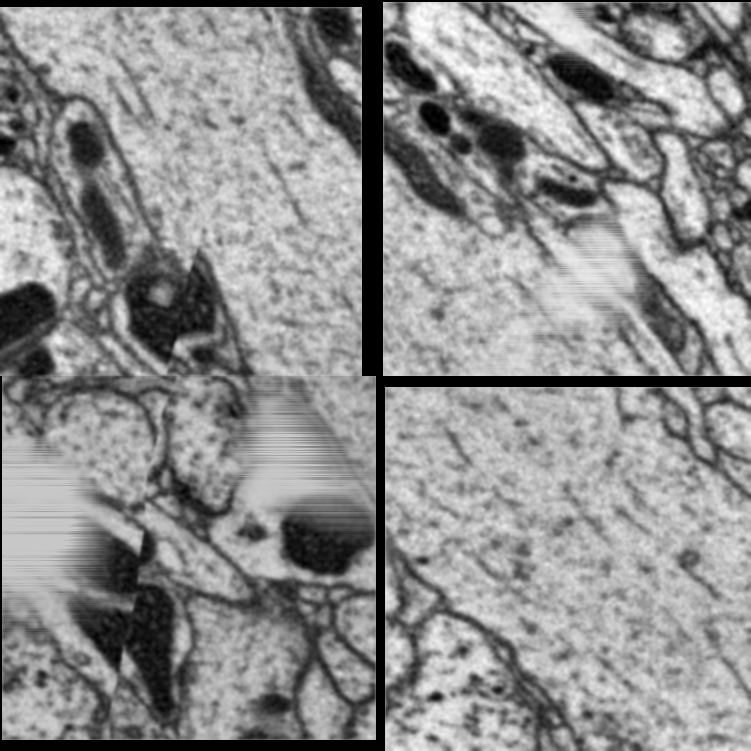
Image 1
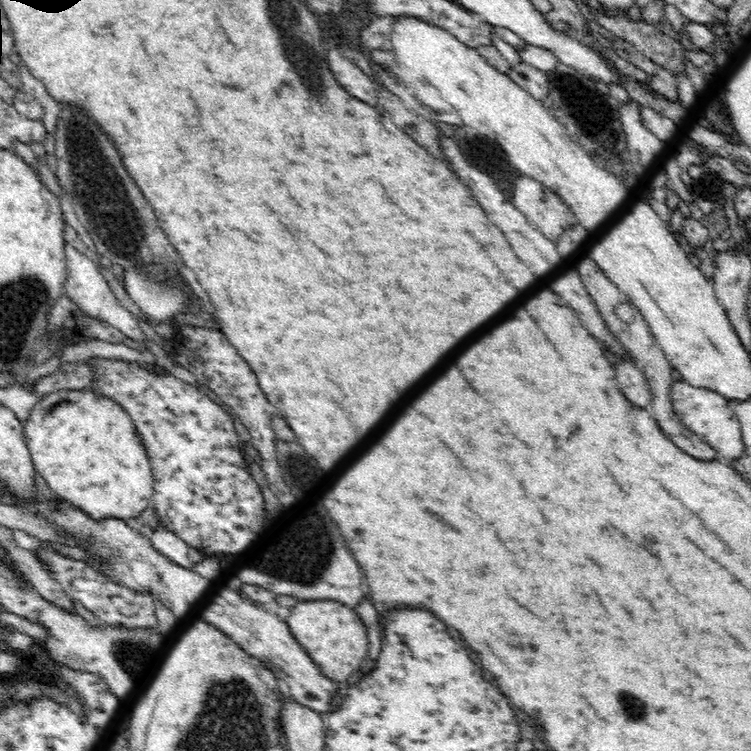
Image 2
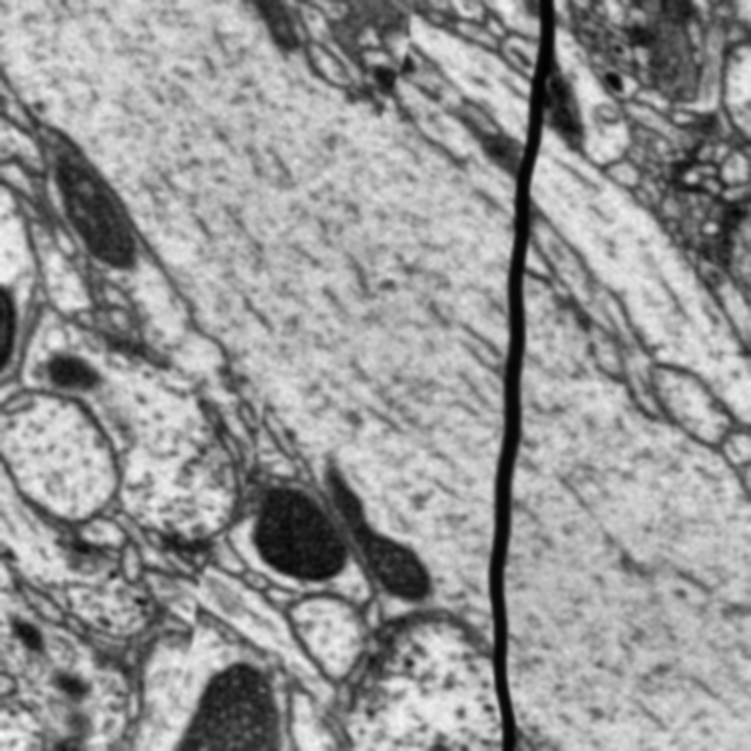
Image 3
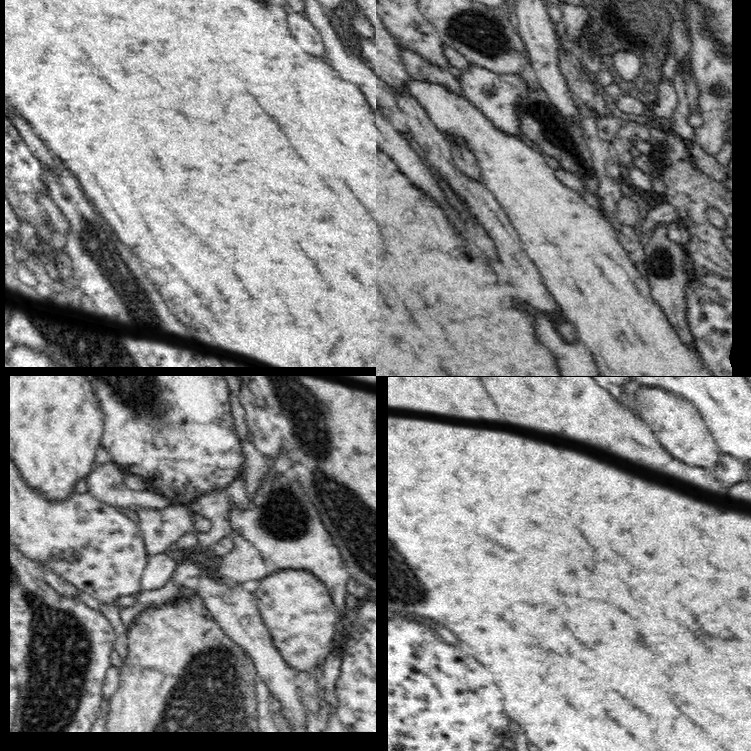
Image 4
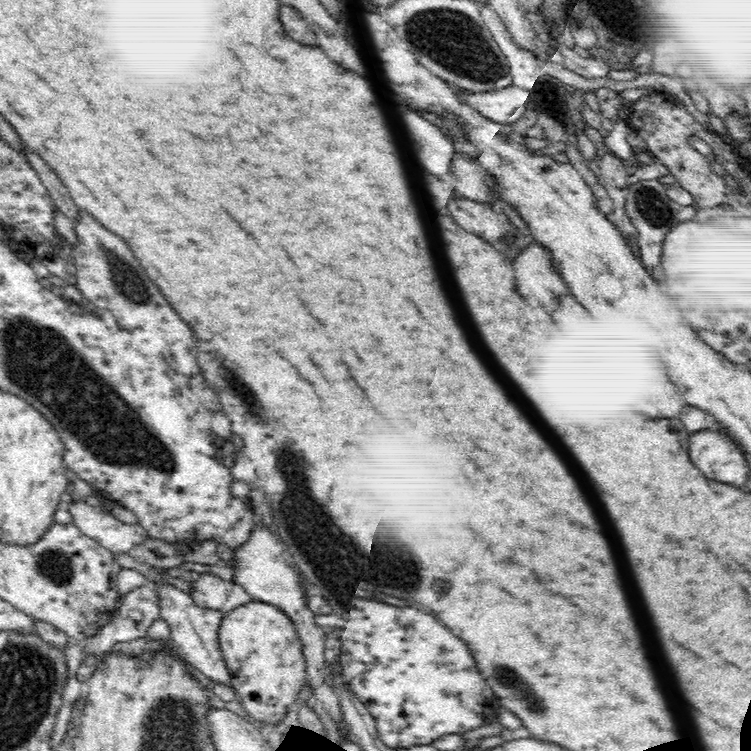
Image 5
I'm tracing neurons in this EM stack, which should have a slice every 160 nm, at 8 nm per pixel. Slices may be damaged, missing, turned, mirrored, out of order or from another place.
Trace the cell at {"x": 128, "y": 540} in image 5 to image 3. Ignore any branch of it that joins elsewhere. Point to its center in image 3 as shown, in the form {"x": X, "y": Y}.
{"x": 105, "y": 532}

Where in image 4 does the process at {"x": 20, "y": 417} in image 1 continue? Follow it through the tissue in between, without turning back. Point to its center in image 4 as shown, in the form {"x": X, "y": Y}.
{"x": 94, "y": 547}

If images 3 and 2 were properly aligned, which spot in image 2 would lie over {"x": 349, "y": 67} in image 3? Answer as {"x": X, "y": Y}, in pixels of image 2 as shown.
{"x": 351, "y": 63}

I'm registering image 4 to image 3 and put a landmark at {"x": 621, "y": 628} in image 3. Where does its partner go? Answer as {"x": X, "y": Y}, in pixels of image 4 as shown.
{"x": 648, "y": 629}

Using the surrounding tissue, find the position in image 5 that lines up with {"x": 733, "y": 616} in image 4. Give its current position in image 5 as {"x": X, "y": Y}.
{"x": 695, "y": 626}

